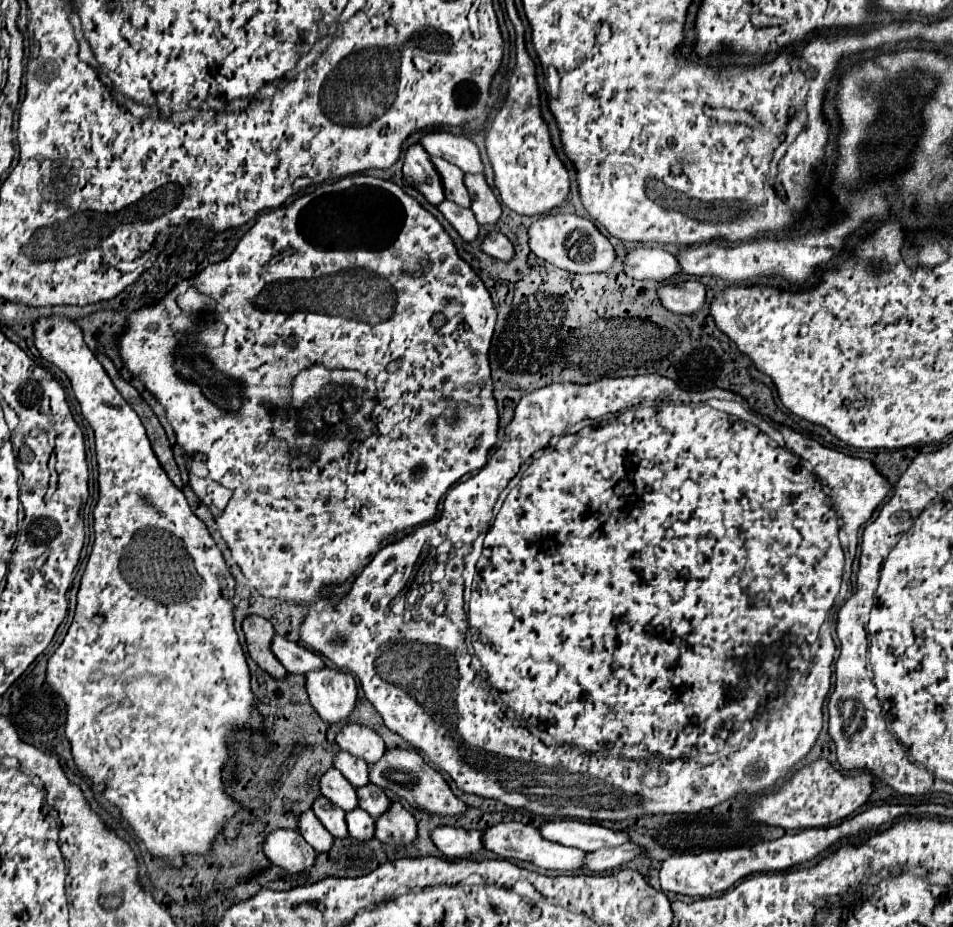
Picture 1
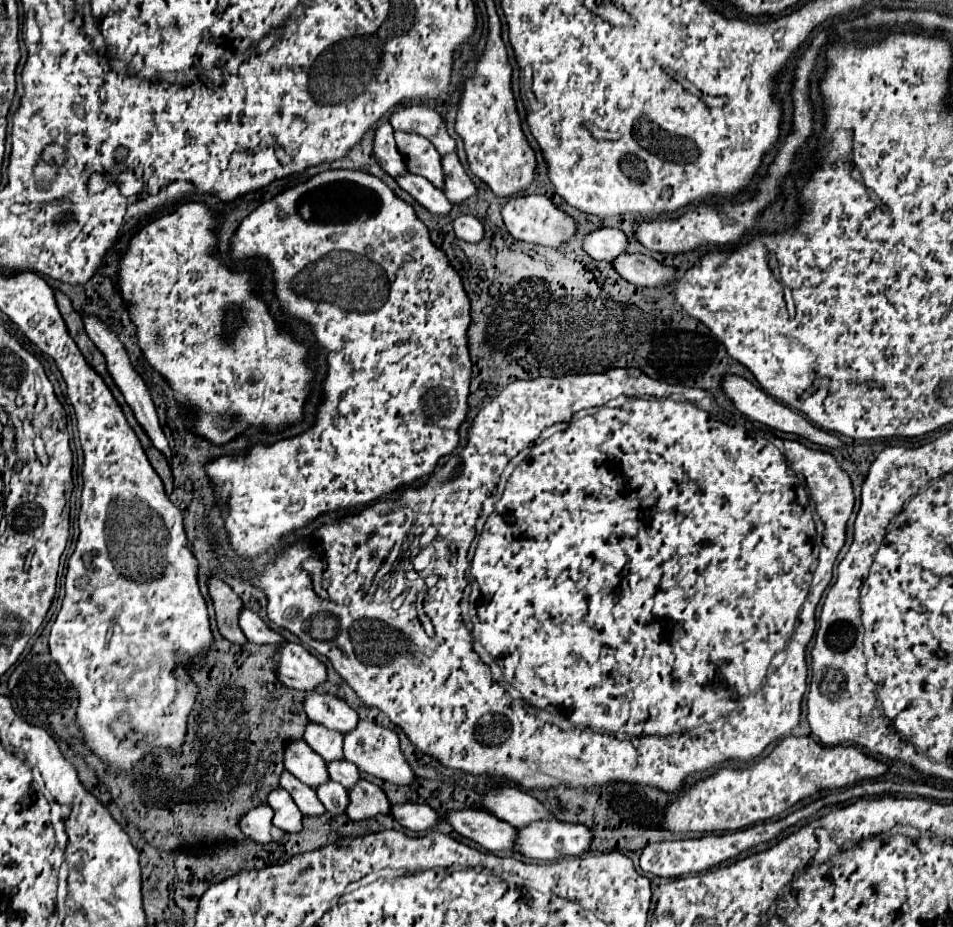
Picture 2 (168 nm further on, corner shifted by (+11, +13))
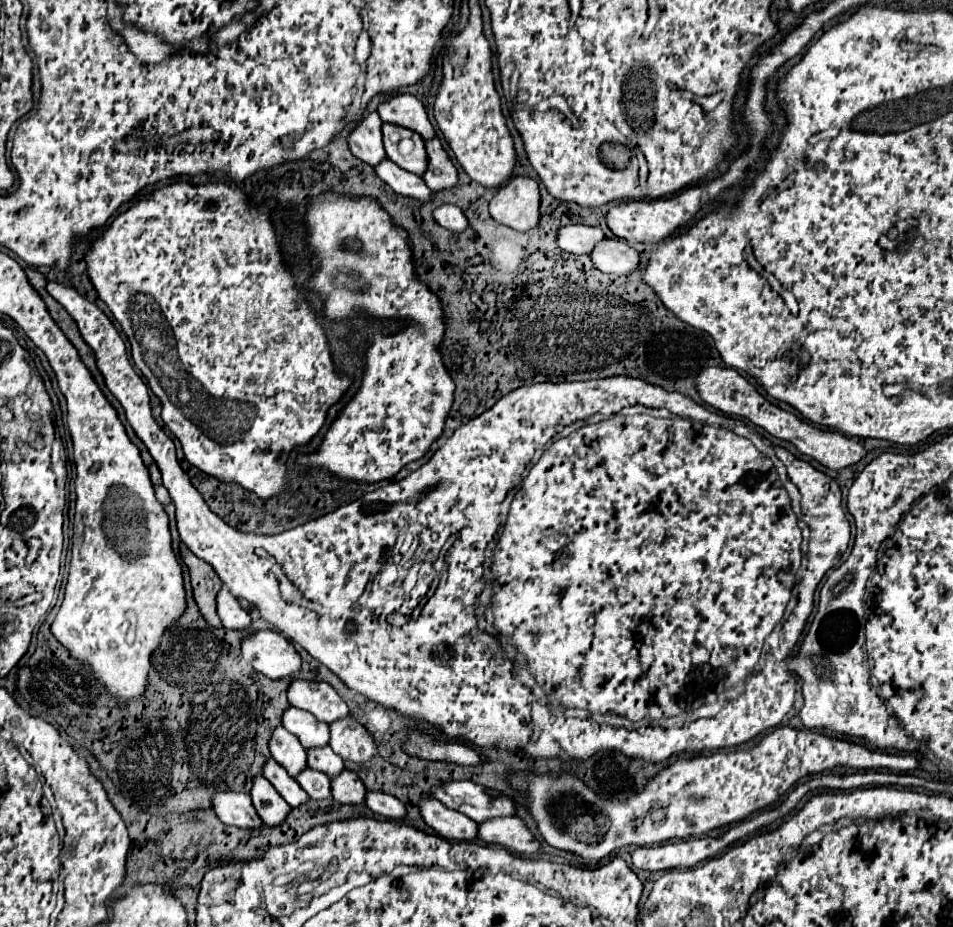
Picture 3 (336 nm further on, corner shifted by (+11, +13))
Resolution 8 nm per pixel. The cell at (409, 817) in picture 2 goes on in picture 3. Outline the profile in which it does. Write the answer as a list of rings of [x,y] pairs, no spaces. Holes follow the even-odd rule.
[[[369,791],[367,799],[365,799],[365,805],[373,813],[379,813],[379,815],[383,815],[387,819],[393,819],[393,821],[399,821],[407,815],[407,807],[397,797],[381,793],[381,791]]]

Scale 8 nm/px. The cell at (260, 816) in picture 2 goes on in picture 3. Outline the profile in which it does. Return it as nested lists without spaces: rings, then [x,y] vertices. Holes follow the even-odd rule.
[[[217,793],[213,797],[213,809],[225,825],[241,829],[261,829],[263,825],[261,817],[257,817],[257,811],[253,809],[249,793]]]

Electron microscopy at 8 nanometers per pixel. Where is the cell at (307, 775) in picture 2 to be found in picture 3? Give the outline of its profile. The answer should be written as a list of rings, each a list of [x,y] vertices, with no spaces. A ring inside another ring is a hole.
[[[277,727],[273,731],[269,749],[271,749],[273,759],[279,765],[283,765],[291,777],[297,777],[297,773],[301,773],[301,769],[307,769],[307,761],[305,761],[307,751],[297,741],[297,737],[293,737],[293,733],[289,733],[287,729]]]

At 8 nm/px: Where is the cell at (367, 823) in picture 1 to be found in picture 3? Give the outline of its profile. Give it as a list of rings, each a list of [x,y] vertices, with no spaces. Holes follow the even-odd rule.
[[[305,769],[299,777],[297,777],[297,783],[307,791],[307,795],[311,799],[317,799],[317,801],[329,801],[333,795],[331,795],[331,777],[325,775],[325,773],[317,773],[313,769]]]

